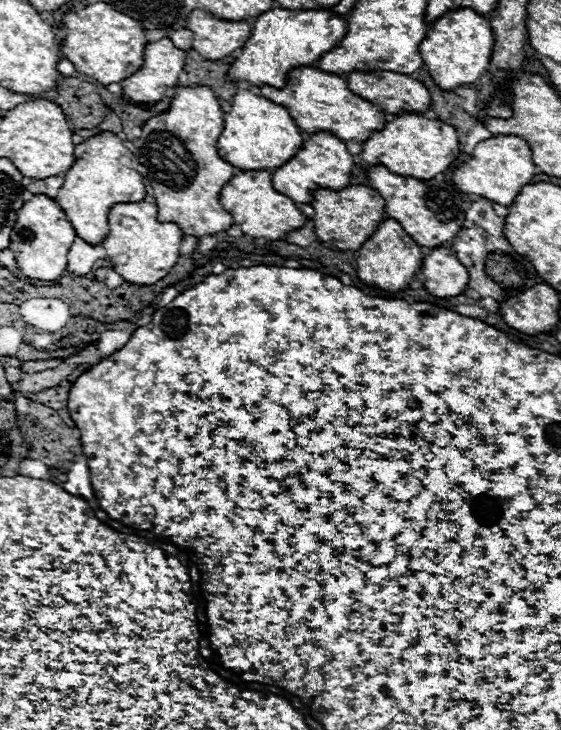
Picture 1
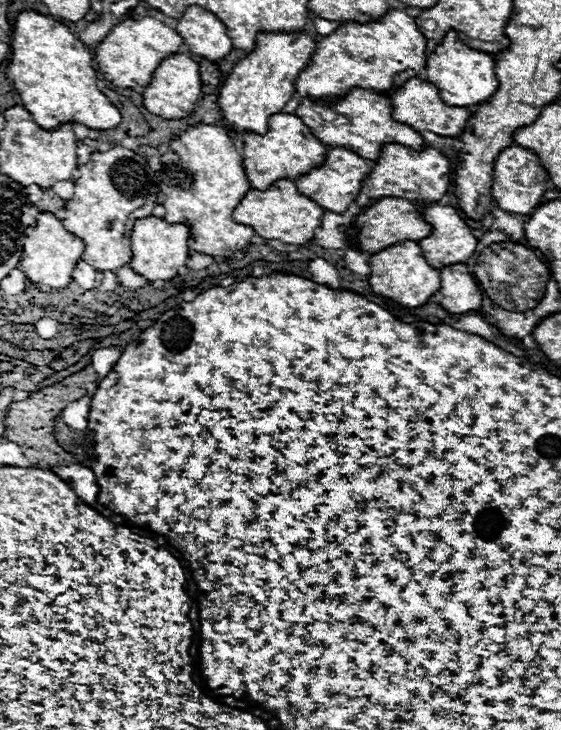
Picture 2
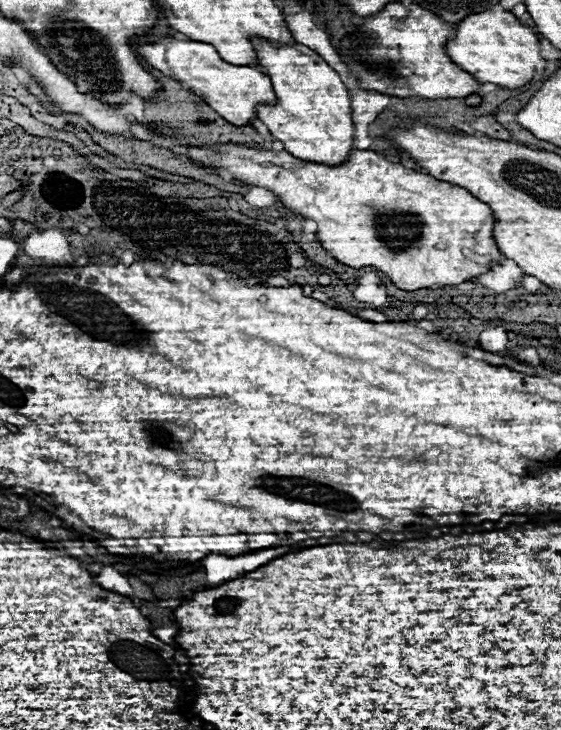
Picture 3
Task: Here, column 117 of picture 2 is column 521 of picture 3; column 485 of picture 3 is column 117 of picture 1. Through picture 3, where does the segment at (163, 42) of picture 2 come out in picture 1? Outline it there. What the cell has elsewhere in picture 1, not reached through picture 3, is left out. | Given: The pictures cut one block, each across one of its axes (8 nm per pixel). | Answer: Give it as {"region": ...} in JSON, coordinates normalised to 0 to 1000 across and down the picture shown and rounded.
{"region":[[[171,3],[153,5],[143,14],[125,11],[114,16],[107,38],[118,44],[107,66],[111,79],[125,82],[135,99],[160,104],[185,118],[200,112],[217,112],[253,90],[257,63],[264,58],[253,36],[246,33],[246,27],[207,16],[196,5]]]}

